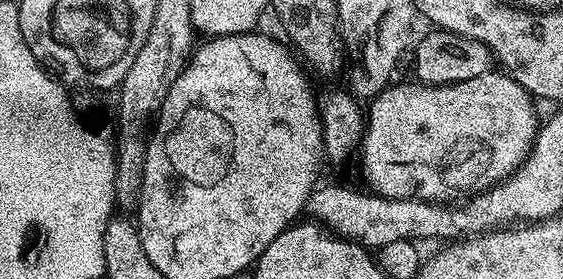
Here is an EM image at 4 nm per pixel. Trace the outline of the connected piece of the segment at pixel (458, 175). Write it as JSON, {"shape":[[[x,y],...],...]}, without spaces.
{"shape":[[[491,71],[484,75],[476,75],[476,79],[464,79],[464,83],[452,83],[451,85],[413,84],[391,84],[369,102],[370,118],[367,116],[364,121],[364,132],[360,138],[360,153],[362,149],[362,165],[366,168],[366,181],[371,185],[369,188],[377,196],[408,199],[409,201],[429,201],[431,203],[450,203],[453,197],[470,199],[505,181],[522,166],[522,162],[525,161],[530,153],[530,148],[534,145],[534,140],[538,138],[540,116],[538,117],[537,111],[534,110],[535,98],[531,97],[529,91],[519,81],[514,80],[509,73]]]}

